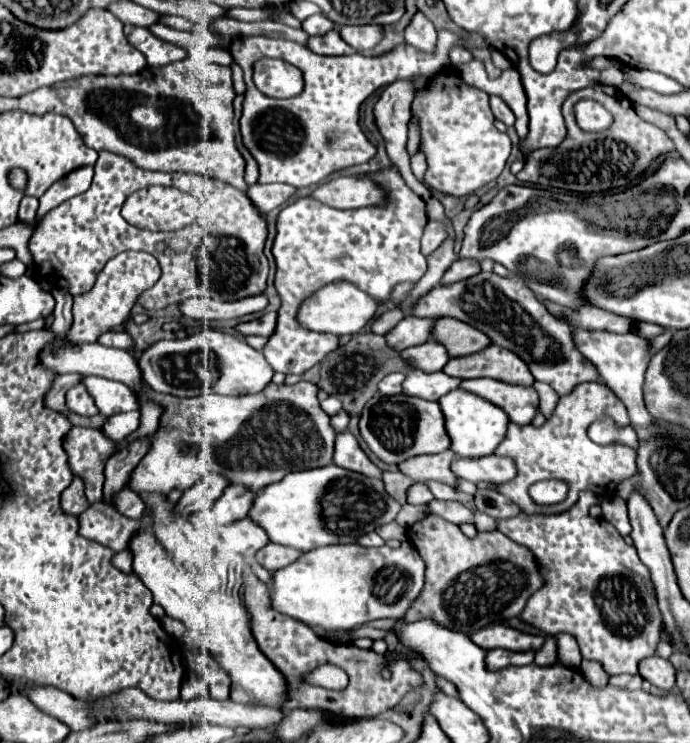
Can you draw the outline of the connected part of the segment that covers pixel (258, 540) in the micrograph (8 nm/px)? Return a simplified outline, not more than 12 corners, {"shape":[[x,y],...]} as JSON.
{"shape":[[246,517],[224,529],[236,553],[254,557],[268,535]]}

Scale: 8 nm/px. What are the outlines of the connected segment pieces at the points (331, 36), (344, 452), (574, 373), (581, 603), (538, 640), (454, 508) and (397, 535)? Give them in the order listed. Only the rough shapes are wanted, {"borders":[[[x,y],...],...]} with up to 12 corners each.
{"borders":[[[338,29],[308,37],[308,49],[318,55],[356,53],[342,41]],[[350,431],[336,437],[334,463],[382,479]],[[516,275],[434,287],[410,313],[454,317],[566,395],[600,379]],[[582,491],[496,519],[542,587],[520,619],[608,675],[656,655],[650,571]],[[496,623],[470,635],[482,649],[538,651],[542,635]],[[434,499],[432,514],[458,525],[474,524],[473,513],[458,502]],[[396,521],[376,529],[384,541],[406,541],[406,529]]]}

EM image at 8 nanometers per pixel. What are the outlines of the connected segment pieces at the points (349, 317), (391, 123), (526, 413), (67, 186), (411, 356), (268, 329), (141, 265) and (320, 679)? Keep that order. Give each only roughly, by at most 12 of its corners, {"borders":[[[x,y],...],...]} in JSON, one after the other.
{"borders":[[[348,281],[324,285],[298,307],[310,331],[354,335],[378,303]],[[410,79],[382,91],[374,123],[390,161],[424,201],[427,186],[410,171],[406,153],[412,87]],[[468,379],[460,389],[488,399],[518,425],[538,407],[534,389],[496,379]],[[94,167],[68,173],[46,191],[38,219],[62,201],[84,193]],[[432,339],[400,351],[410,369],[442,371],[450,359]],[[276,313],[246,323],[238,323],[242,335],[272,335],[276,327]],[[142,251],[108,261],[74,297],[72,341],[122,325],[160,277]],[[332,664],[320,665],[304,681],[343,690],[348,675]]]}

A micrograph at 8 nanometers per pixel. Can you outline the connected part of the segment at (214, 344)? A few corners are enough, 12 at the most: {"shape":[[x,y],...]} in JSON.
{"shape":[[204,329],[138,353],[154,391],[196,397],[264,389],[260,351]]}

